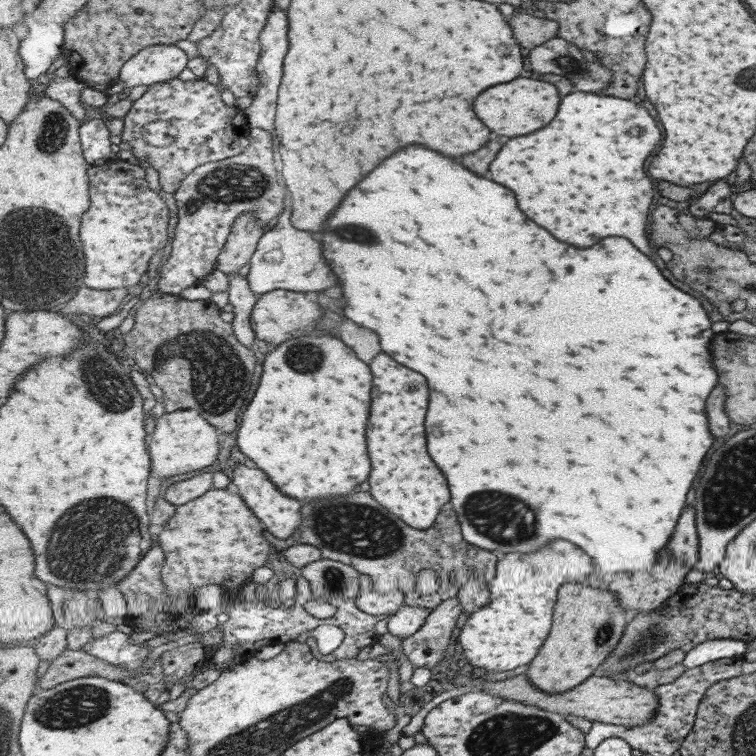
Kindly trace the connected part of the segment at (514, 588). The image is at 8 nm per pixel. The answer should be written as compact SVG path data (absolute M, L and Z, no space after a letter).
M559 540L537 554L506 553L498 562L490 588L493 600L501 602L489 602L489 606L475 612L458 636L462 648L467 650L466 659L484 672L505 672L531 664L551 632L561 586L583 580L586 584L589 576L593 576L593 560L567 540Z

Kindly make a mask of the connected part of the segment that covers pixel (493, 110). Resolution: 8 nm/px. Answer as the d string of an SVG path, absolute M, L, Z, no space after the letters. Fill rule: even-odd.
M517 78L515 82L507 82L503 86L493 86L491 90L485 90L485 94L479 96L475 112L479 114L479 118L487 120L487 126L491 126L493 132L515 138L549 126L559 112L559 102L561 102L559 90L551 82ZM497 120L523 120L523 122L497 122Z

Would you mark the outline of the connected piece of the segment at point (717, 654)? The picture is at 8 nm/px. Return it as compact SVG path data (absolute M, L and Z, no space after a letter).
M706 639L685 654L681 665L690 669L721 658L741 658L747 652L745 645L735 639Z

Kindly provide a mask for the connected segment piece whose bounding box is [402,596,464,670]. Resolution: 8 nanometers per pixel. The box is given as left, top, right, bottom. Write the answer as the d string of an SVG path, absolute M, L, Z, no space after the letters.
M455 596L446 599L431 612L425 625L413 634L411 641L403 642L403 650L413 668L435 668L443 662L442 656L449 650L453 632L464 609Z

